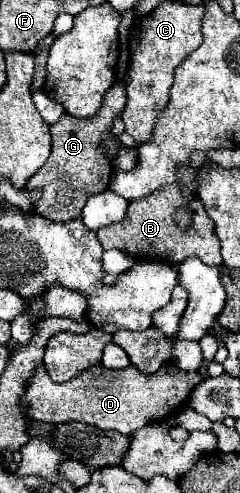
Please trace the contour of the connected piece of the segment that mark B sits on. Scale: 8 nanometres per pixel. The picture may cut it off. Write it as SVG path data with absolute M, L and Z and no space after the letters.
M170 184L166 188L160 188L158 192L152 192L150 196L130 200L128 202L128 212L126 218L120 220L118 224L108 224L106 228L100 228L96 234L104 246L104 250L118 248L134 258L146 258L146 260L166 260L166 262L182 262L188 256L198 256L202 262L208 266L220 266L222 256L220 256L220 240L214 230L214 220L204 210L204 204L196 200L196 218L194 224L188 230L180 230L174 224L174 210L184 204L184 196L180 194L180 186Z

